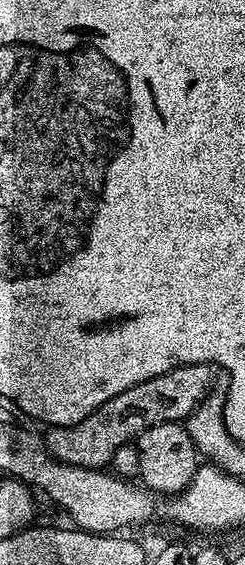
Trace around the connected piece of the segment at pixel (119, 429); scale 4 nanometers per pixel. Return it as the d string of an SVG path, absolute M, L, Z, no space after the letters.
M205 362L177 366L164 376L152 376L144 384L136 384L120 396L112 396L103 406L97 406L84 420L71 426L52 426L45 431L46 448L53 458L69 466L102 470L114 458L121 446L133 443L150 426L189 419L196 407L211 393L215 371Z

